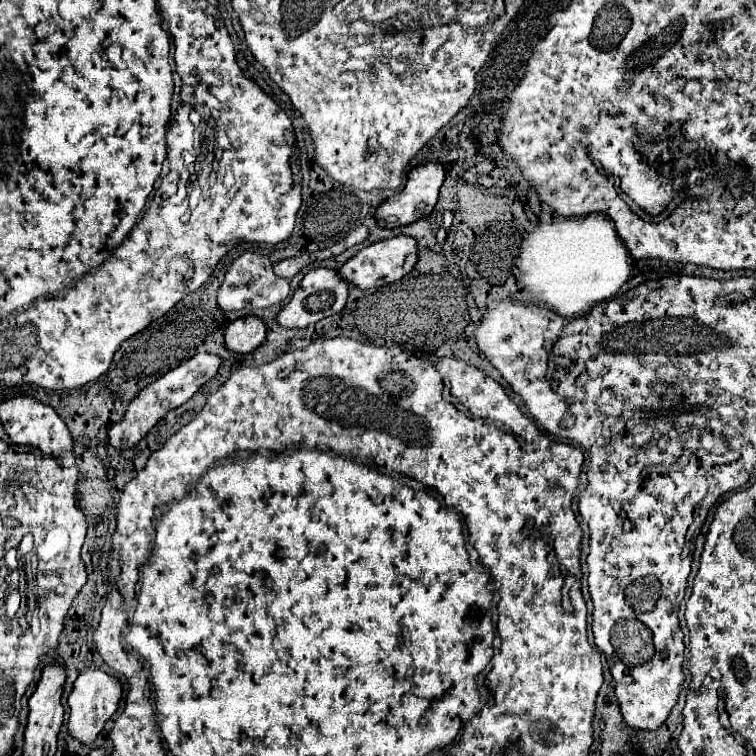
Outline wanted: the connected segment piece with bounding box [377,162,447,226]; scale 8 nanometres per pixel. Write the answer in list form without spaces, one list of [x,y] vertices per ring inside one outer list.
[[[427,162],[411,168],[405,188],[379,206],[379,226],[385,226],[385,218],[391,214],[397,216],[395,226],[405,226],[429,216],[437,204],[445,174],[447,170],[441,162]]]

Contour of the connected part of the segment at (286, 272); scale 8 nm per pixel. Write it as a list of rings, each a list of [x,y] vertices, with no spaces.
[[[303,254],[303,256],[297,256],[297,258],[287,258],[287,260],[281,260],[281,262],[275,262],[273,264],[273,270],[277,276],[281,278],[293,278],[303,266],[307,266],[309,262],[315,262],[315,258],[309,254]]]

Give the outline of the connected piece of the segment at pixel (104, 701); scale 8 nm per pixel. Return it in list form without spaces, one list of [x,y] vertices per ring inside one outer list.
[[[95,666],[85,668],[77,676],[77,680],[73,684],[73,692],[69,694],[69,700],[67,700],[69,708],[71,708],[71,714],[69,714],[69,720],[67,720],[69,734],[83,744],[93,742],[97,738],[97,734],[103,730],[105,722],[115,714],[119,700],[121,700],[121,694],[123,694],[123,686],[115,676],[109,676],[107,672],[103,672]]]

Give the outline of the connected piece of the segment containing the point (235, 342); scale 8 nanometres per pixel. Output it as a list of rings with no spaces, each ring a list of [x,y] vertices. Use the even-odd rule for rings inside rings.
[[[243,316],[225,330],[225,346],[231,352],[247,354],[259,348],[267,338],[267,324],[259,316]]]

